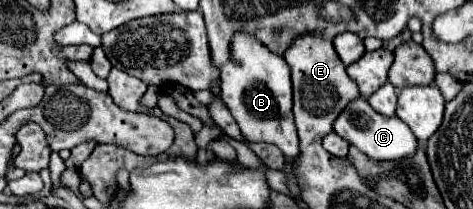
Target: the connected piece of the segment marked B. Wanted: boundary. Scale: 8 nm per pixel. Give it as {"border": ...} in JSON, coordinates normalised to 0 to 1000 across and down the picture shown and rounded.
{"border":[[[497,158],[488,177],[488,292],[467,330],[467,474],[501,579],[510,646],[526,675],[560,675],[586,694],[615,770],[632,732],[628,617],[619,579],[615,340],[594,263],[573,254],[531,158]]]}

